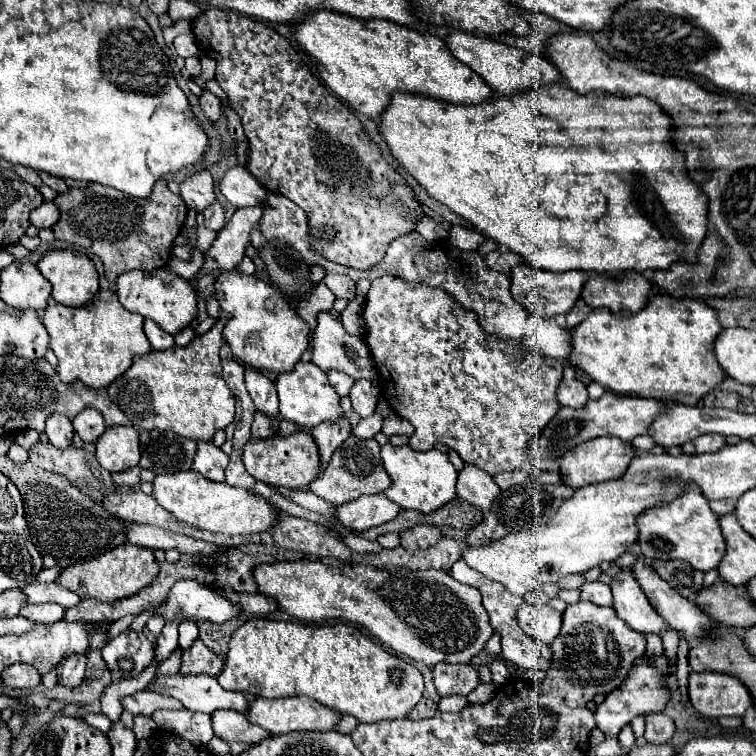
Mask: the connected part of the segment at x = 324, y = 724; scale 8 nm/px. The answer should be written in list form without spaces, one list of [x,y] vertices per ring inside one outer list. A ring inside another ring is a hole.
[[[292,696],[292,698],[256,698],[252,702],[250,712],[246,714],[248,720],[252,720],[254,724],[262,726],[264,730],[276,734],[290,734],[290,732],[300,732],[300,730],[336,730],[338,722],[340,722],[340,712],[308,698],[308,696]]]

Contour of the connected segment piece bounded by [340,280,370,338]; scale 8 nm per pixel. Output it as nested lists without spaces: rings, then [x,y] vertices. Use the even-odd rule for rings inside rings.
[[[360,280],[358,284],[358,290],[356,290],[356,298],[346,306],[346,310],[340,314],[340,320],[344,324],[344,328],[350,332],[350,334],[356,334],[356,336],[364,336],[364,320],[362,320],[362,306],[364,306],[364,300],[366,300],[366,292],[370,288],[370,282],[368,280]]]

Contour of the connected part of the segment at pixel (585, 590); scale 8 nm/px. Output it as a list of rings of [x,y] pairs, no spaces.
[[[586,582],[580,588],[580,600],[594,602],[598,606],[610,606],[612,604],[612,590],[610,590],[610,586],[606,586],[602,582]]]

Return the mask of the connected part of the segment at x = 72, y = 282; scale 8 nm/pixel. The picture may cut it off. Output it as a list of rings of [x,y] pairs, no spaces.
[[[48,250],[38,270],[52,284],[52,298],[64,306],[80,308],[98,292],[98,272],[86,254],[70,250]]]

